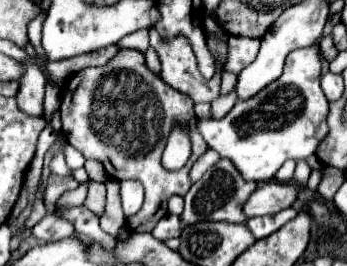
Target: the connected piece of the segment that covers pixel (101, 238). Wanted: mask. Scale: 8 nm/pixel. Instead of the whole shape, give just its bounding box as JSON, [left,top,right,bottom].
[57,206,117,250]

